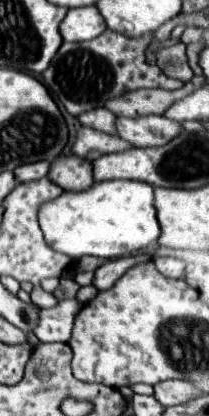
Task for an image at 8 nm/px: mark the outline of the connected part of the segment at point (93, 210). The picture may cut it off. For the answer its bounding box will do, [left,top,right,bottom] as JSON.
[37,180,159,260]

